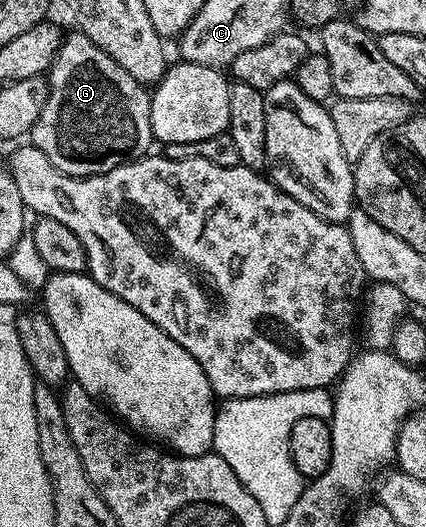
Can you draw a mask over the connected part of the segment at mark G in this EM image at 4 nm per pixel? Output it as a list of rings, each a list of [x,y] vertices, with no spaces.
[[[80,32],[66,33],[61,40],[53,62],[47,71],[47,93],[41,104],[39,120],[35,120],[31,131],[31,142],[59,168],[59,172],[70,174],[76,178],[86,178],[92,174],[111,172],[111,168],[122,166],[125,162],[133,162],[137,158],[146,157],[150,153],[149,145],[154,145],[155,139],[151,132],[150,91],[139,85],[135,76],[130,76],[126,70],[99,44]]]

